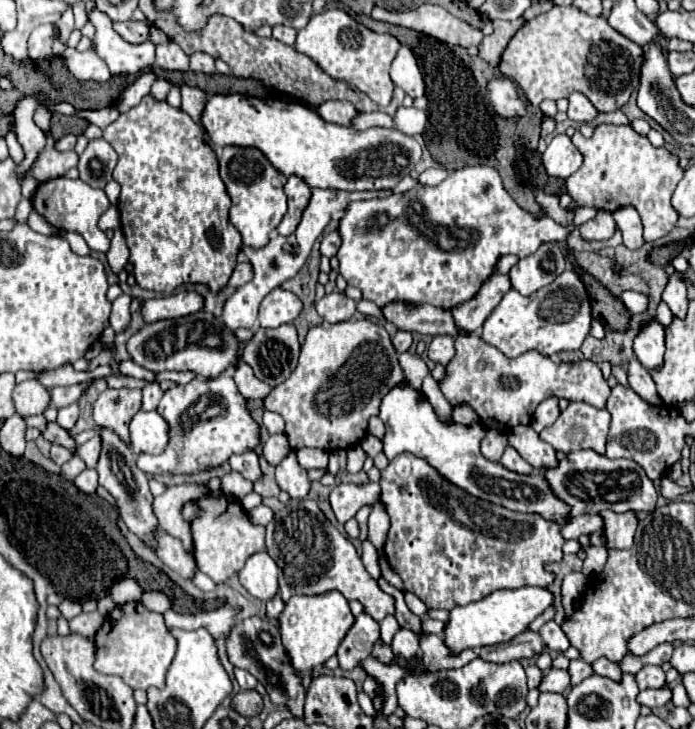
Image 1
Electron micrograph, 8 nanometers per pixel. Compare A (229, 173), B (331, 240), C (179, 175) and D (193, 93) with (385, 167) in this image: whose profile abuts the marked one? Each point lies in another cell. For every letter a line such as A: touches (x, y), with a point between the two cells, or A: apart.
A: touches (260, 152)
B: apart
C: touches (208, 136)
D: touches (202, 109)

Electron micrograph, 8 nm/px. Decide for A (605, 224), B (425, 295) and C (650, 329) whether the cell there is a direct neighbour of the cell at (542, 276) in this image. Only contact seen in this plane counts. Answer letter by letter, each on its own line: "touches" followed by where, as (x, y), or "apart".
A: apart
B: touches (538, 248)
C: apart

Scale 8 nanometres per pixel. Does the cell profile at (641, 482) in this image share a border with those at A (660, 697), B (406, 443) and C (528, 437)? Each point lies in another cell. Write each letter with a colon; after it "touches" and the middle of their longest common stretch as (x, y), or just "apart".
A: apart
B: touches (554, 495)
C: touches (549, 466)

